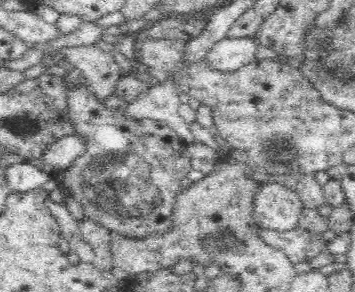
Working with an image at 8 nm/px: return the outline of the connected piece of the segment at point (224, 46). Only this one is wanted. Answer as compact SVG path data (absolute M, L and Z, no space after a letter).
M252 36L225 37L210 49L206 59L220 71L235 71L255 60L257 51L259 45Z

